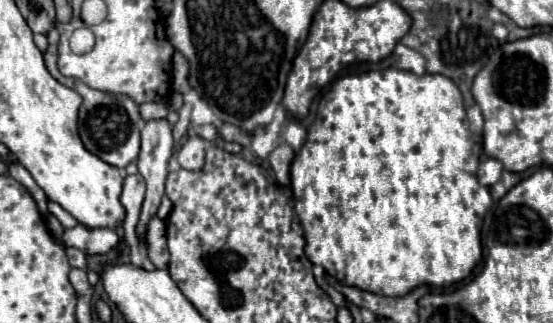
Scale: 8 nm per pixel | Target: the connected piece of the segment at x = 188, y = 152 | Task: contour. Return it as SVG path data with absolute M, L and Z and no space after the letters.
M190 136L180 154L178 154L178 164L184 170L202 170L204 166L204 150L206 150L206 142L200 136Z

